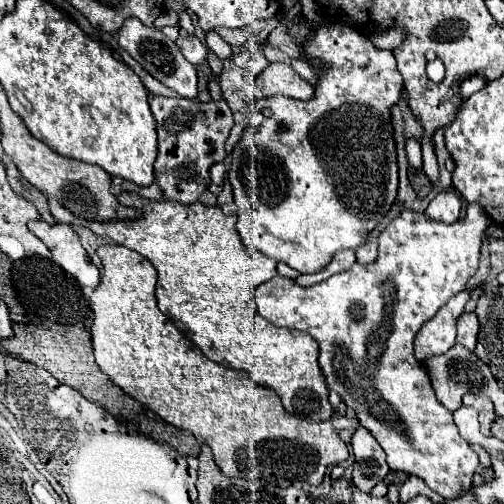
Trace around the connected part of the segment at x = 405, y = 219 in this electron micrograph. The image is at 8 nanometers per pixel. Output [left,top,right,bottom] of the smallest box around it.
[253,205,489,497]

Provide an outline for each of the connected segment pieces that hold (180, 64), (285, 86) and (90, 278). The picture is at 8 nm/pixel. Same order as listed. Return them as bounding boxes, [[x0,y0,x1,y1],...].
[[117,17,197,99],[255,63,313,99],[29,221,99,289]]

